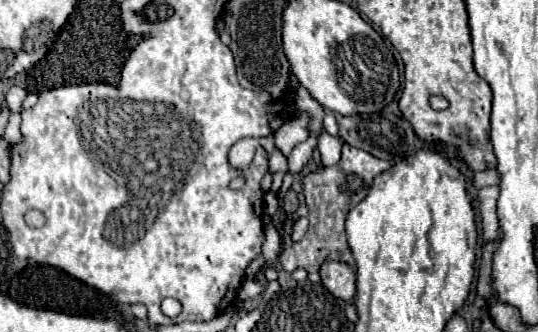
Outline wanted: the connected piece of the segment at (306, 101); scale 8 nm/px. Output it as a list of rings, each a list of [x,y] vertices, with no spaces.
[[[299,86],[297,90],[297,96],[295,96],[295,112],[307,112],[311,116],[311,124],[309,124],[309,130],[311,130],[311,136],[319,136],[323,132],[321,128],[321,122],[323,122],[323,116],[325,116],[325,110],[309,96],[309,92]]]

